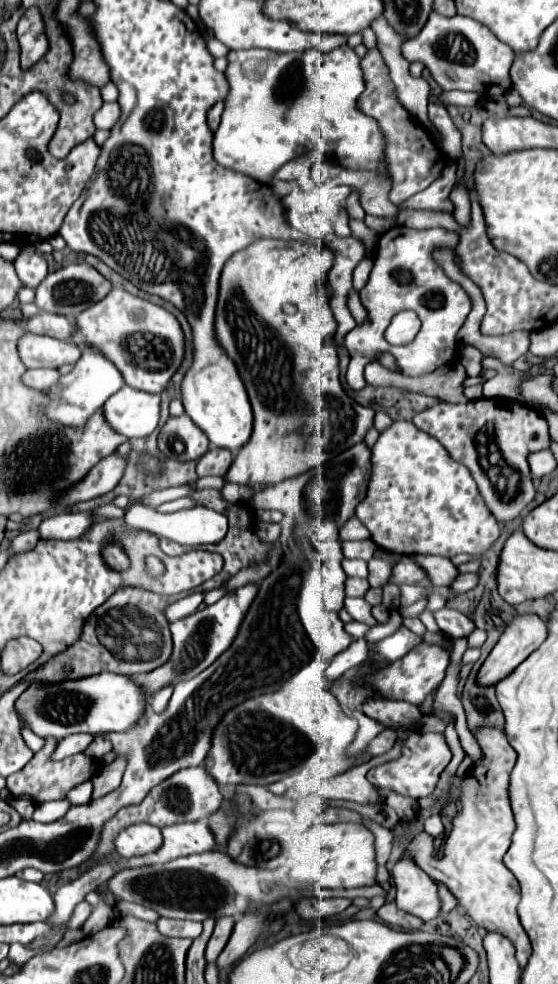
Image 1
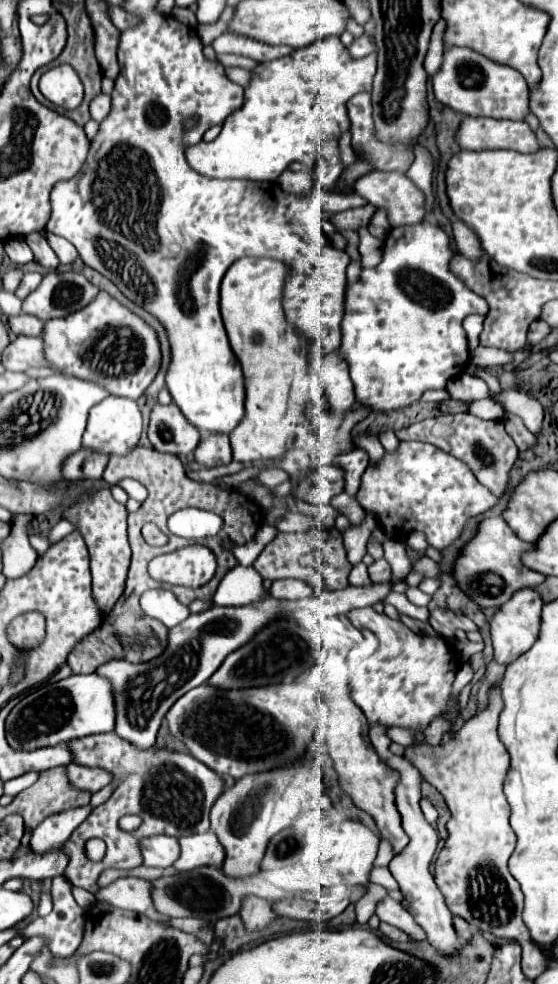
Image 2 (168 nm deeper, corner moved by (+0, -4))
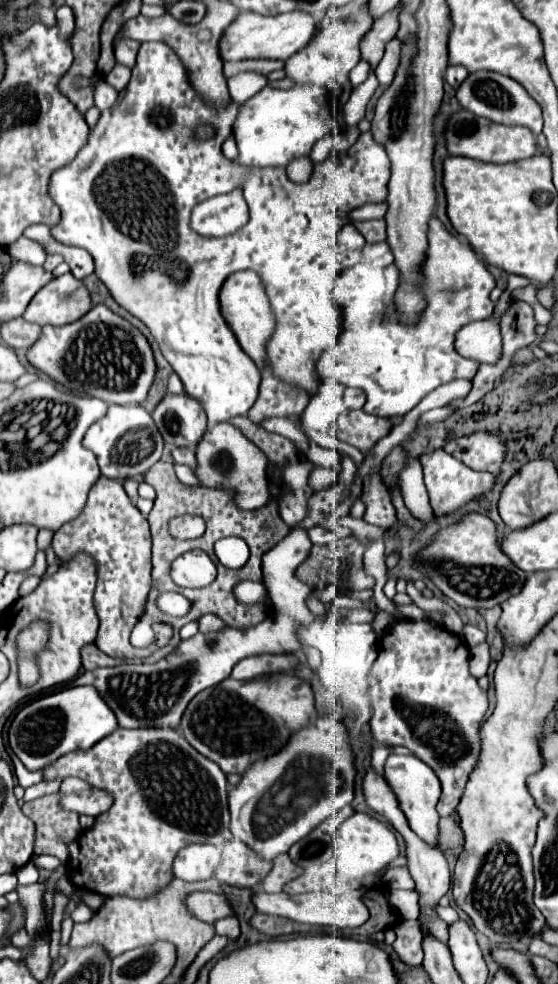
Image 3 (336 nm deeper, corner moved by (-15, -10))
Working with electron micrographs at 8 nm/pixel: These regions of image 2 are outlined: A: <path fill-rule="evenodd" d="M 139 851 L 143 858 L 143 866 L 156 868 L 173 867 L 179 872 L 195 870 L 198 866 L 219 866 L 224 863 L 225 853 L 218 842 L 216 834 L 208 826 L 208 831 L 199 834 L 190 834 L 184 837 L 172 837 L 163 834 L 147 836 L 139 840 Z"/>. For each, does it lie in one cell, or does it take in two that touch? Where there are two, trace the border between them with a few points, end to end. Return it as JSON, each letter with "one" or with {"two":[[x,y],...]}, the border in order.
{"A":{"two":[[177,837],[179,856],[171,864],[172,866]]}}

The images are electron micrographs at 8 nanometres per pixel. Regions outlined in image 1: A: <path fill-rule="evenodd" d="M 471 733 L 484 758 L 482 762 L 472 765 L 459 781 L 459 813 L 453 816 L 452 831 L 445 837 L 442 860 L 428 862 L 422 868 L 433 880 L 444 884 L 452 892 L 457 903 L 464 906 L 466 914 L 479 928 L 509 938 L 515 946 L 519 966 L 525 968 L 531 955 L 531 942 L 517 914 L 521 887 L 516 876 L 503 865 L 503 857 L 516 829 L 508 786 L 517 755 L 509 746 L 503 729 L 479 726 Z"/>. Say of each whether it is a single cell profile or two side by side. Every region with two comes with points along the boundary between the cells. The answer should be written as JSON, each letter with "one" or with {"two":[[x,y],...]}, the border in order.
{"A":"one"}

